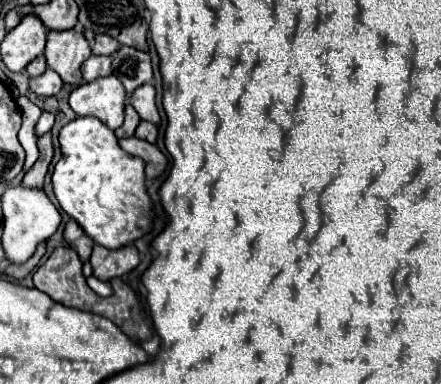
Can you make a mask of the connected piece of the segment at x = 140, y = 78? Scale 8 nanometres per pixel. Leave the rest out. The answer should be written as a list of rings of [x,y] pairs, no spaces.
[[[120,46],[112,56],[112,74],[122,82],[130,96],[134,88],[152,80],[150,56],[138,48]]]

